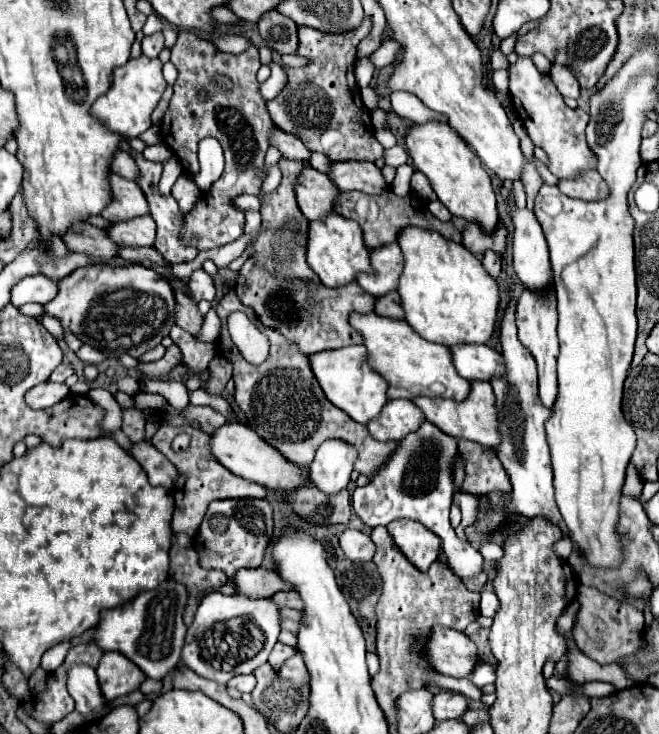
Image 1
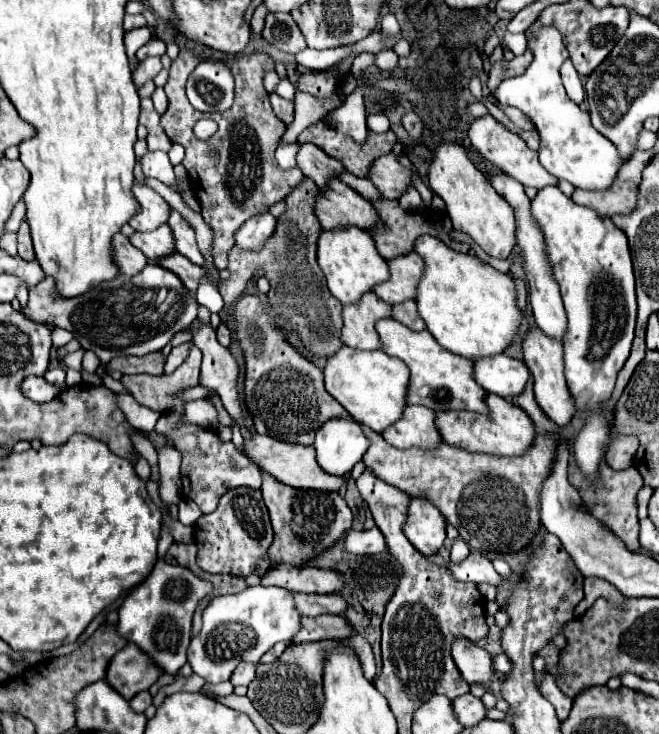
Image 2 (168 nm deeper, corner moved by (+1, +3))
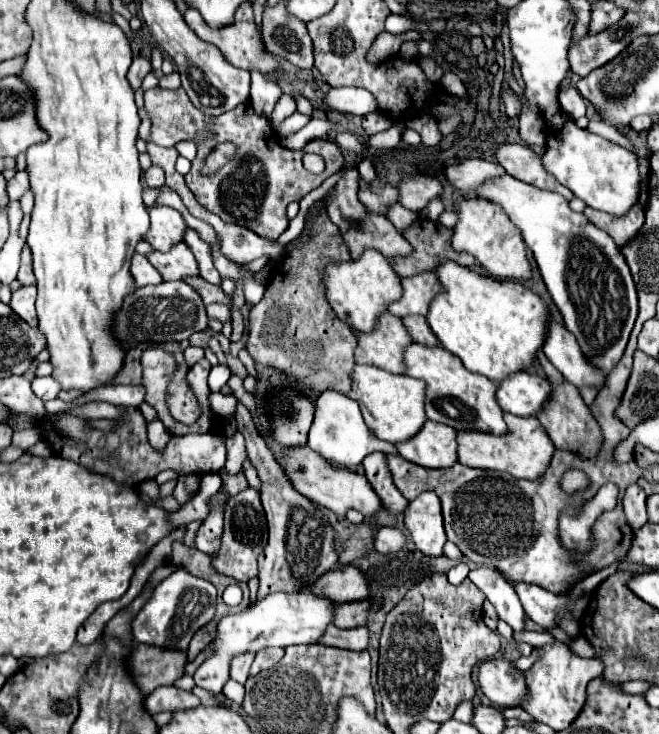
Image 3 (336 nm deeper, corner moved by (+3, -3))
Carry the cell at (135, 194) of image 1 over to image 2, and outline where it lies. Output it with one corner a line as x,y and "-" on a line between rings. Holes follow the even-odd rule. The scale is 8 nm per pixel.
134,183
132,193
140,203
140,211
128,221
136,231
152,231
168,219
168,203
150,187

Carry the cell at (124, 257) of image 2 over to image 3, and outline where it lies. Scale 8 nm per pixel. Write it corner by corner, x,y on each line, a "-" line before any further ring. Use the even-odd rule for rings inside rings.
134,255
132,257
132,277
136,281
136,287
146,287
146,285
158,285
160,283
160,273
148,263
146,257
142,255

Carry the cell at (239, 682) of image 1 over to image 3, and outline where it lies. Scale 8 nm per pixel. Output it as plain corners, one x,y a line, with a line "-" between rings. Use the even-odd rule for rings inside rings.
250,653
236,655
236,659
230,661
230,677
236,679
238,683
246,683
252,661
254,661
254,655
250,655

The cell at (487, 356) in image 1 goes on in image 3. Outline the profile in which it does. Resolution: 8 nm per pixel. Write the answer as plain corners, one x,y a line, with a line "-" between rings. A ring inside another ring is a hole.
514,373
498,385
498,403
506,413
518,417
538,415
550,401
552,385
532,373

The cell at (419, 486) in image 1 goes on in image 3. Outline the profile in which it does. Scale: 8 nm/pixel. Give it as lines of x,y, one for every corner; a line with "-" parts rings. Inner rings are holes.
476,567
468,573
468,579
486,595
486,599
496,607
498,617
506,621
514,631
526,629
526,613
522,611
522,603
510,583
506,583
504,575
498,569

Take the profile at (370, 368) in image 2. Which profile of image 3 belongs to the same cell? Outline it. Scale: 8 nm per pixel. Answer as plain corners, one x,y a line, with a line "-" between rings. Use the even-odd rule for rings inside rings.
356,365
354,391
350,391
348,397
358,401
358,405
362,407
362,417
366,425
374,431
374,435
394,445
404,443
406,439
412,439
422,429
422,423
428,421
424,413
426,383
408,375
386,373
372,365

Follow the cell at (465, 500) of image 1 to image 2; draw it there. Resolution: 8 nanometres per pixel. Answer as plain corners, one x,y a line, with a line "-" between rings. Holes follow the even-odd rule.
458,537
458,539
452,543
452,559
454,559
454,561
462,561
466,555
468,555
468,545
466,545
464,539

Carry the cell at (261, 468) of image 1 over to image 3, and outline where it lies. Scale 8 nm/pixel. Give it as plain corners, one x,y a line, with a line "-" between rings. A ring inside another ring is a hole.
292,447
288,457
286,457
284,471
286,471
286,475
292,481
296,491
300,491
310,501
334,511
336,515
346,515
346,511
354,509
368,519
384,509
376,491
370,487
366,475
358,475
358,473
344,469
344,467
328,467
326,459
322,459
310,447

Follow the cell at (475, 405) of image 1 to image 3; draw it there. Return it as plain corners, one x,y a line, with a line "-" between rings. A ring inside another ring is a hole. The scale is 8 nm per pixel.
506,413
504,421
508,425
506,435
492,435
492,433
480,433
480,431
460,431
458,433
458,461
466,467
478,467
478,469
492,469
492,471
504,471
512,477
522,477
528,481
540,479
556,451
554,443
546,435
546,429
538,423
536,417
516,417

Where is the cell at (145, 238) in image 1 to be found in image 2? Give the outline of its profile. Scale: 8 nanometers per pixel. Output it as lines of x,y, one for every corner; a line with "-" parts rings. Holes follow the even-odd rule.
166,223
160,225
160,229
154,229
154,233
134,231
130,235
130,241
148,257
150,263
154,263
158,257
166,257
168,253
174,253
172,231

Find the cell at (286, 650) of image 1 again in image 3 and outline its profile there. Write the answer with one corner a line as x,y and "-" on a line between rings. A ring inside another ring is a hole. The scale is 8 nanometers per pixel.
266,647
266,649
258,651
256,659
250,667
250,675
258,675
260,671
274,667
282,659
282,655
284,655
284,649
278,649
278,647

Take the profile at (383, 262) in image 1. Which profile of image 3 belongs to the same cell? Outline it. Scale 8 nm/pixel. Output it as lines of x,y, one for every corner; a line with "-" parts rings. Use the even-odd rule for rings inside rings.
422,273
422,275
410,277
410,279
402,279
402,287
404,287
402,299
394,301
388,307
388,311
396,317
406,317
406,315
424,315
426,317
434,295
438,295
438,291
442,291
442,285
438,283
436,273

